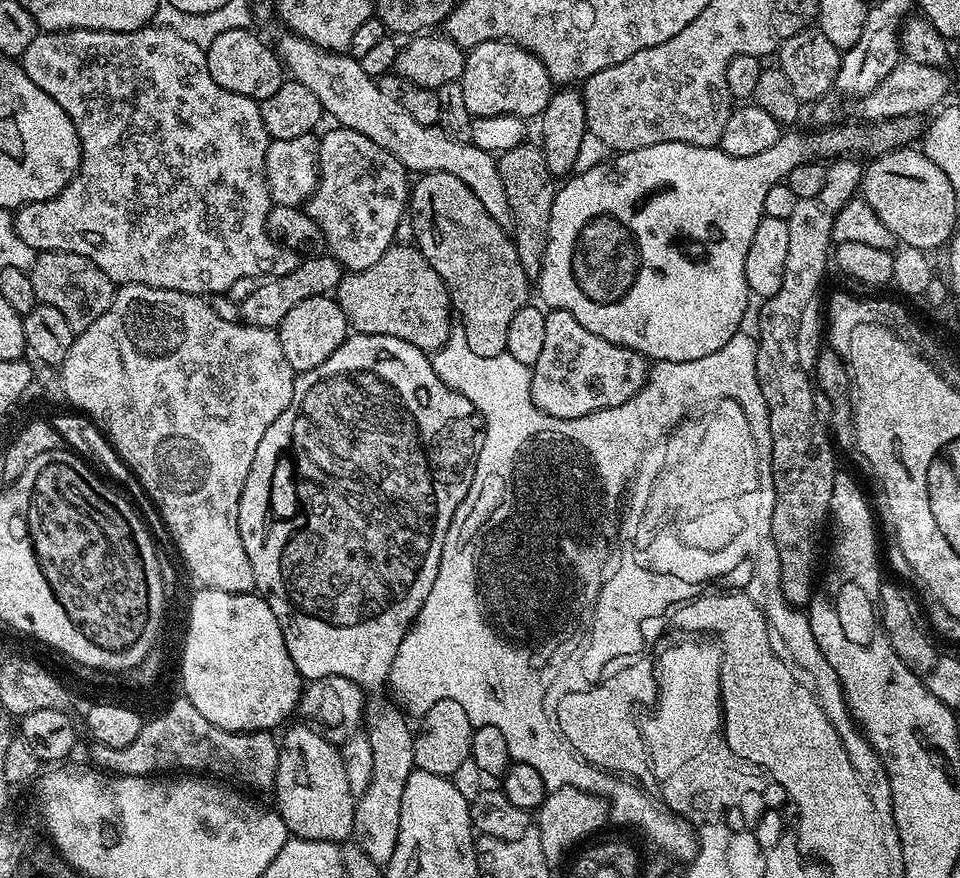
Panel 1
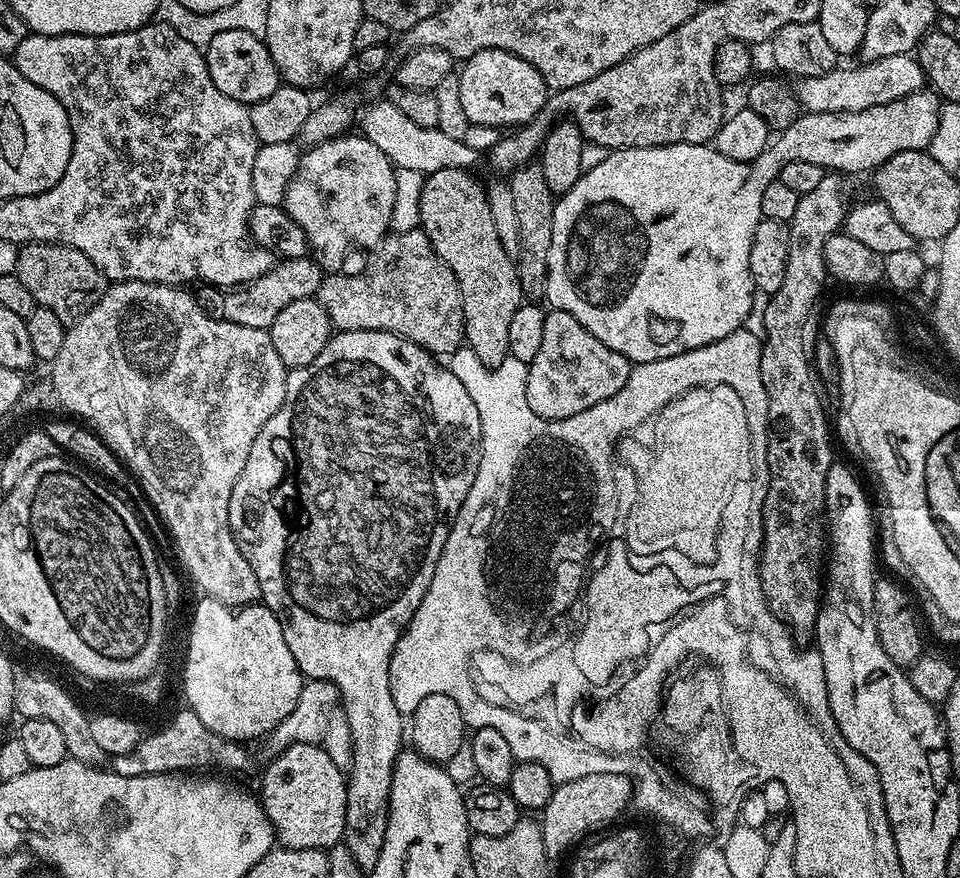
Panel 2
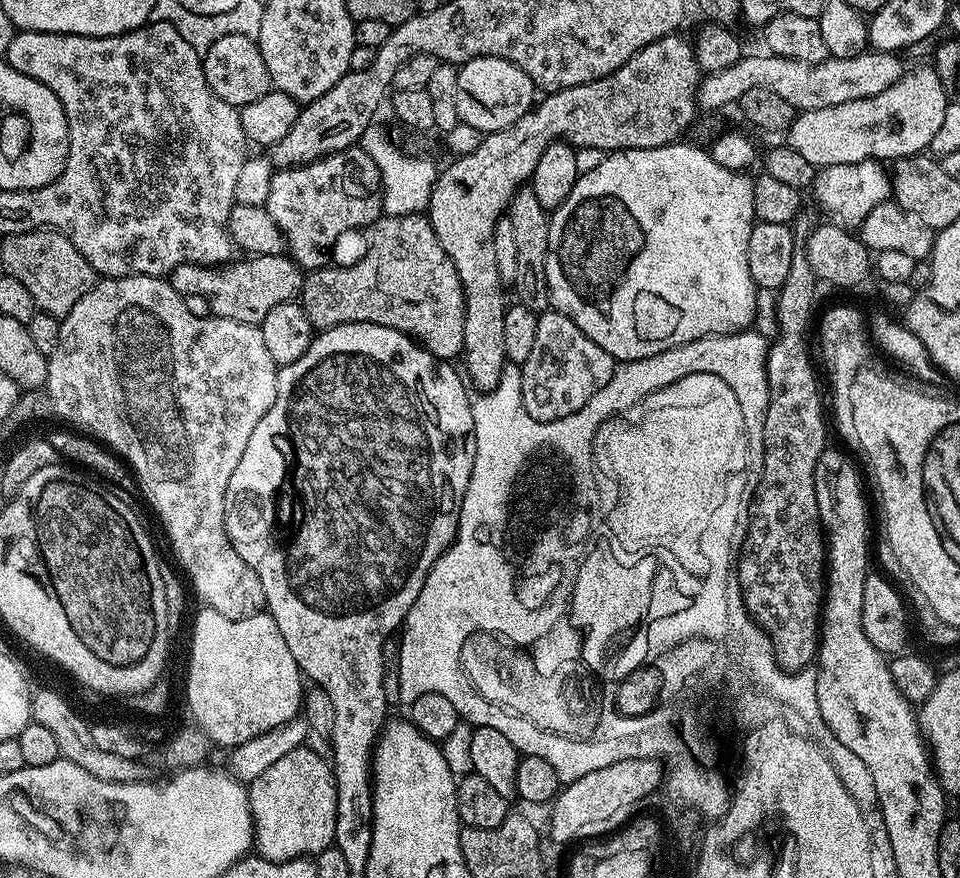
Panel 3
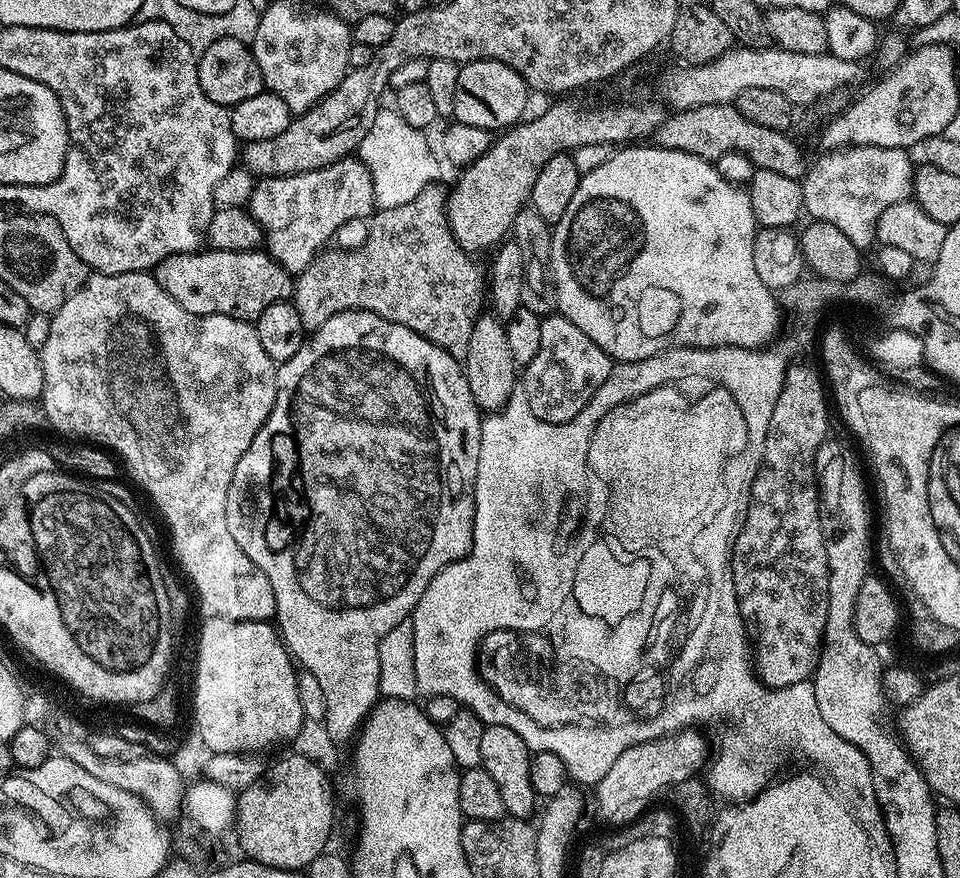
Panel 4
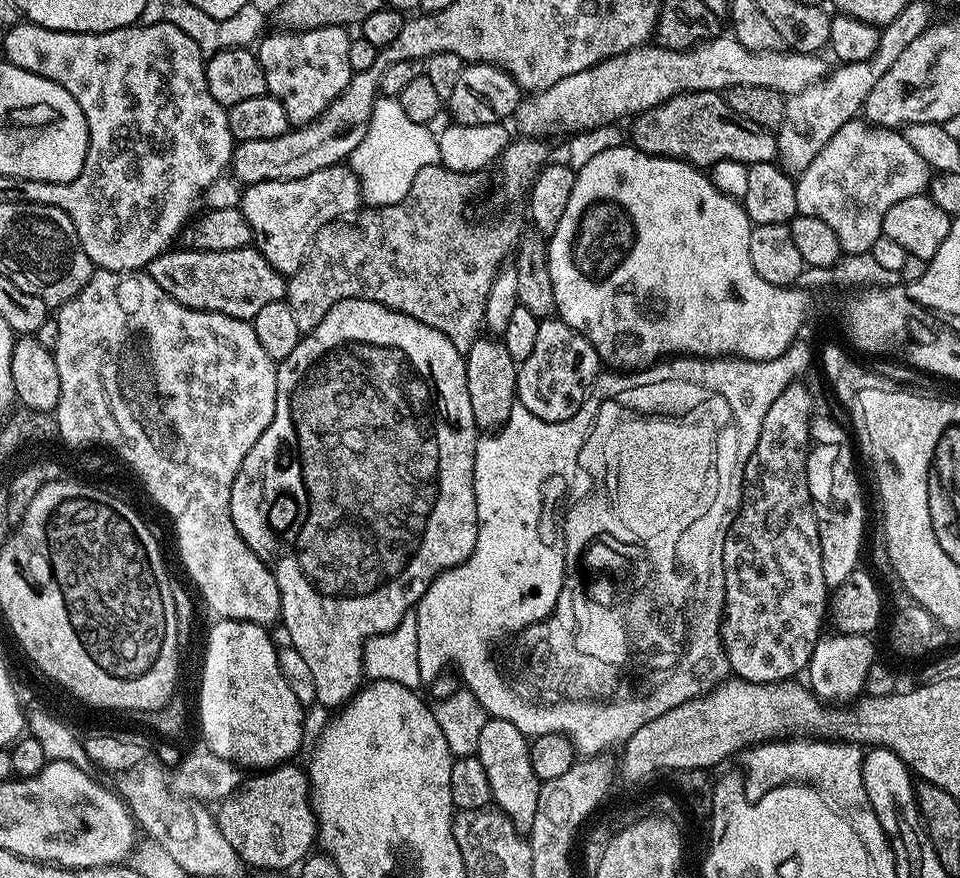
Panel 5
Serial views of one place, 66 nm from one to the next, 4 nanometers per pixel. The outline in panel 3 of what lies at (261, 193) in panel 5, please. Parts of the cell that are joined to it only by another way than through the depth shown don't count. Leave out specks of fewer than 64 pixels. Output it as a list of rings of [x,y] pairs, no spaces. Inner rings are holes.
[[[353,146],[297,168],[279,169],[272,176],[266,209],[281,228],[287,251],[301,268],[315,270],[325,267],[331,261],[328,259],[332,256],[332,247],[339,242],[344,231],[352,232],[355,228],[368,230],[381,219],[384,211],[383,183],[378,166],[364,148]]]

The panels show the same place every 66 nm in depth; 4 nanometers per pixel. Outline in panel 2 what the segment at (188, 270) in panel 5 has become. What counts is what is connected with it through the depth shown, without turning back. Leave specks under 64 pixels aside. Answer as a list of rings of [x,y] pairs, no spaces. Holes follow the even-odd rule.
[[[307,255],[281,259],[273,263],[271,270],[266,274],[254,278],[249,284],[229,291],[225,295],[228,297],[220,304],[219,319],[229,320],[238,326],[254,326],[267,330],[272,327],[274,318],[278,318],[278,314],[282,314],[282,310],[290,306],[290,302],[313,299],[324,277],[325,273],[320,265]]]

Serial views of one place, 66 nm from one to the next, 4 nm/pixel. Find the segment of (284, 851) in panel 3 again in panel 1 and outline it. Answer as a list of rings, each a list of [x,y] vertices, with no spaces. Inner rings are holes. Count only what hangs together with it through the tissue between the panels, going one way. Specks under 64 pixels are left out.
[[[299,722],[288,733],[282,736],[282,747],[276,771],[276,804],[274,810],[286,822],[289,833],[297,840],[325,840],[331,844],[347,841],[352,835],[354,826],[354,810],[357,797],[353,796],[346,778],[346,766],[340,757],[340,748],[329,739],[323,731]]]

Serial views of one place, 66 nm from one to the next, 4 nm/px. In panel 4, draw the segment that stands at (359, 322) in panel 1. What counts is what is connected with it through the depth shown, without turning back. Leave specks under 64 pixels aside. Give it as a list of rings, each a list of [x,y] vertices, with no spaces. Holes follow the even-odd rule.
[[[435,182],[428,184],[425,189],[412,202],[406,203],[404,206],[397,206],[394,209],[382,209],[373,211],[368,224],[368,237],[364,240],[361,248],[356,248],[353,252],[332,252],[333,250],[325,250],[317,255],[314,262],[310,262],[310,266],[306,266],[306,270],[299,273],[295,277],[294,287],[290,297],[290,303],[298,310],[298,318],[302,318],[302,326],[305,330],[315,330],[322,326],[322,322],[326,322],[330,318],[334,318],[334,314],[342,314],[350,310],[366,310],[378,314],[382,318],[386,318],[395,324],[406,326],[410,330],[414,330],[422,338],[426,338],[430,342],[434,342],[434,346],[438,346],[442,350],[446,350],[455,360],[463,362],[466,358],[466,346],[470,346],[470,330],[474,328],[474,322],[477,317],[482,314],[483,306],[486,304],[486,276],[475,264],[473,257],[465,252],[452,236],[452,231],[448,225],[448,192],[443,188],[443,183]]]

